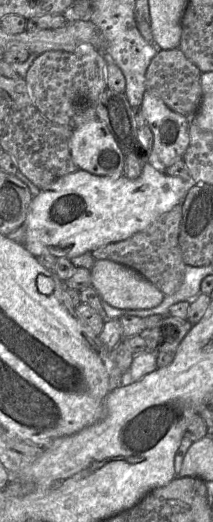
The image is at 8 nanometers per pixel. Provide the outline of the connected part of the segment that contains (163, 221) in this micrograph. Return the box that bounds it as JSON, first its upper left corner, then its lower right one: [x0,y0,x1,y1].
[90,204,186,296]

